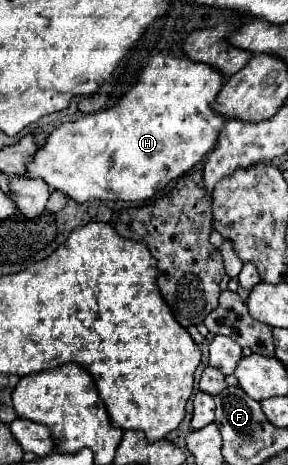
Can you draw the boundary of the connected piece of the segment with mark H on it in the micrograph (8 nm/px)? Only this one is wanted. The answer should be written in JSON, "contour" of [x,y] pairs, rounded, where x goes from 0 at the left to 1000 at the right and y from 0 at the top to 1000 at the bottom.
{"contour":[[[531,118],[510,144],[490,153],[483,174],[385,234],[205,269],[94,351],[87,381],[142,381],[170,402],[219,411],[267,437],[295,437],[309,428],[524,428],[587,389],[663,368],[747,312],[781,256],[726,230],[767,187],[774,166],[760,166],[760,157],[740,148],[719,148],[719,140],[677,140],[642,123]]]}

